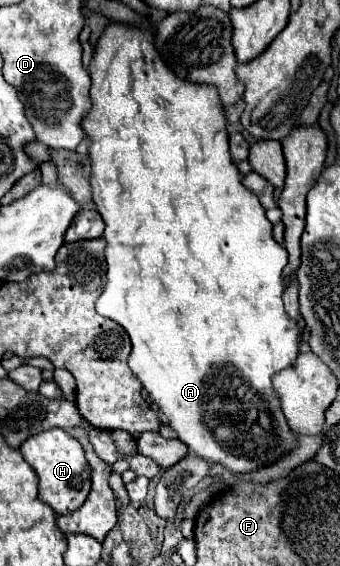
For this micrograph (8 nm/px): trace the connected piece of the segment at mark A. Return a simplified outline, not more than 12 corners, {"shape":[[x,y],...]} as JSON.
{"shape":[[152,30],[90,62],[96,312],[196,456],[298,448],[288,252]]}

